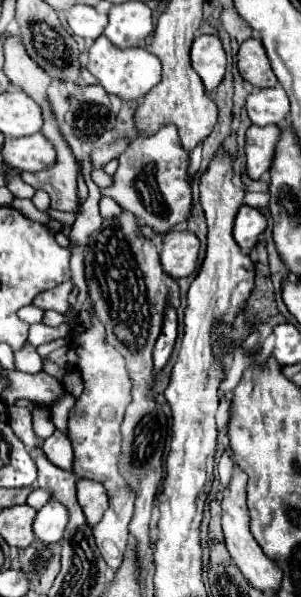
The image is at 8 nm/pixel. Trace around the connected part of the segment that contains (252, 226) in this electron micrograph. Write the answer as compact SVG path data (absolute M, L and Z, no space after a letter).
M248 205L240 207L234 221L234 239L242 251L250 251L258 243L258 237L266 231L266 223L266 215L260 209Z

